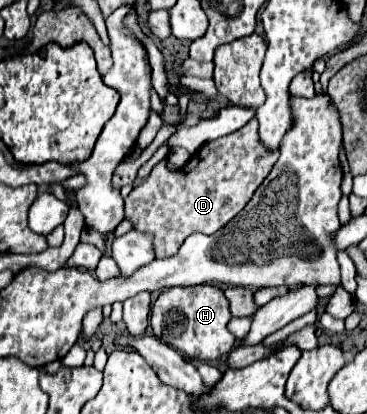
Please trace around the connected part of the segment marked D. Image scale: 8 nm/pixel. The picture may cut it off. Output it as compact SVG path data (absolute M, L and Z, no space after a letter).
M253 118L241 130L203 144L203 148L197 150L179 172L171 172L165 166L165 162L155 166L149 178L125 198L125 218L133 222L133 228L155 234L157 258L175 256L179 252L179 246L185 242L189 234L195 234L195 232L215 234L219 228L223 228L231 218L235 218L245 208L245 204L251 200L255 190L263 184L263 180L269 176L271 168L275 166L279 158L279 148L267 150L263 142L259 140L257 130L259 130L259 122Z

